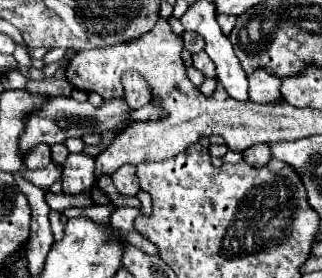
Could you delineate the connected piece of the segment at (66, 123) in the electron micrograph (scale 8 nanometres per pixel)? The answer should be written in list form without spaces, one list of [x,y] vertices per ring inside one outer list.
[[[52,98],[44,108],[36,110],[30,114],[28,122],[26,122],[26,130],[20,136],[20,152],[26,154],[34,144],[60,144],[66,138],[80,138],[84,134],[92,134],[92,132],[104,132],[104,130],[112,130],[116,126],[120,126],[126,120],[128,114],[128,104],[124,100],[112,100],[112,102],[104,102],[100,108],[94,108],[90,102],[76,102],[74,98]]]

